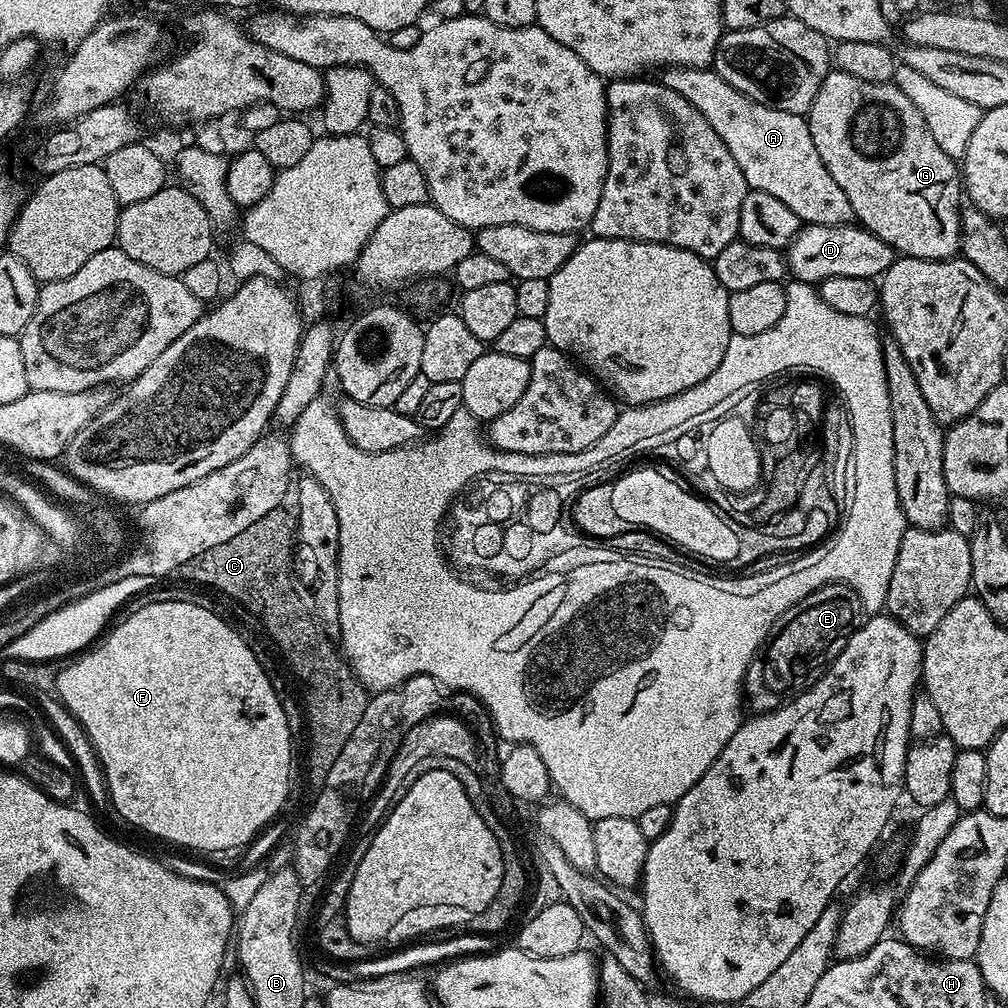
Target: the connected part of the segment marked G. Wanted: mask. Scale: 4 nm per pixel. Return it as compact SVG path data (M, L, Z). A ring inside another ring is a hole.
M829 70L822 86L818 86L818 94L810 106L806 117L810 126L810 138L814 138L814 146L818 149L818 158L822 158L822 166L830 170L830 178L842 186L842 191L846 193L846 198L850 198L852 215L863 227L872 232L882 242L889 244L900 256L913 256L914 258L926 258L927 260L950 260L960 252L960 214L962 209L962 172L957 161L951 156L947 156L934 142L934 134L930 134L930 126L926 126L926 118L918 114L918 106L898 90L894 82L879 84L878 82L862 82L862 78L853 78L851 74L839 70Z

